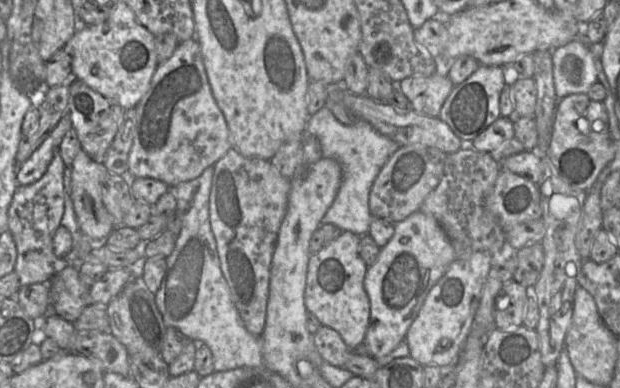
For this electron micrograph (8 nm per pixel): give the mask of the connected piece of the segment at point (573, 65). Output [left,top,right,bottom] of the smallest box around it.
[552,39,597,99]

